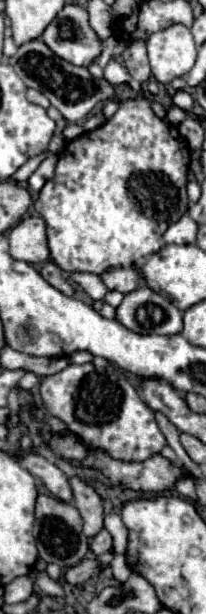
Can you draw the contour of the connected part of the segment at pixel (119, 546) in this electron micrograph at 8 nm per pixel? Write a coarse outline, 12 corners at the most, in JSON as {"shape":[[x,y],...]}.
{"shape":[[106,514],[104,528],[114,538],[114,552],[126,554],[128,530],[118,514]]}

